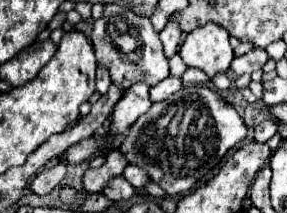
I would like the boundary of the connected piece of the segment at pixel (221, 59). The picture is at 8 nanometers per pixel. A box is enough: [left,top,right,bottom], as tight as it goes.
[178,23,234,77]

